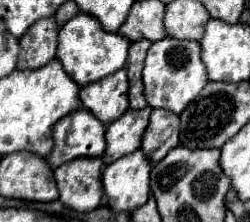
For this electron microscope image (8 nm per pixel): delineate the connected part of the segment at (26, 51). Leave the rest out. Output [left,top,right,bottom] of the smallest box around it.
[18,18,58,70]

